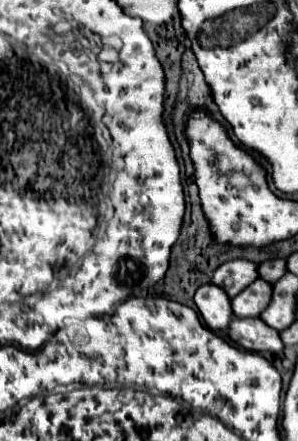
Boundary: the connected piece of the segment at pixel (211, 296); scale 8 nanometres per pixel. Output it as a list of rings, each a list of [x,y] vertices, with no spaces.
[[[205,284],[195,292],[195,304],[207,324],[209,330],[225,330],[231,322],[231,300],[229,296],[213,286],[213,284]]]

